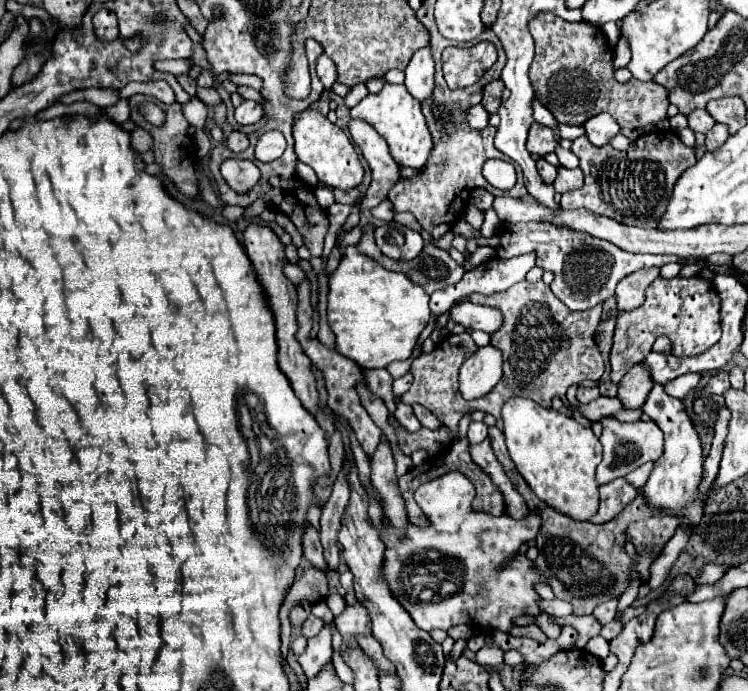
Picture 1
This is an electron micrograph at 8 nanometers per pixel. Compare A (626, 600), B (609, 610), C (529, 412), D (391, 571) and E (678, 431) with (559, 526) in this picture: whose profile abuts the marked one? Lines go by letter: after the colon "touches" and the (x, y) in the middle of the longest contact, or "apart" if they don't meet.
A: touches (631, 579)
B: touches (604, 602)
C: touches (531, 488)
D: touches (540, 521)
E: touches (659, 511)

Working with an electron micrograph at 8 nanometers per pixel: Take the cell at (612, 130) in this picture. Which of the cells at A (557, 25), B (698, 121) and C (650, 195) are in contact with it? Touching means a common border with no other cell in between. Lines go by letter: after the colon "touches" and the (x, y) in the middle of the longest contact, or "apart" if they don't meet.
A: touches (605, 112)
B: apart
C: touches (591, 143)

